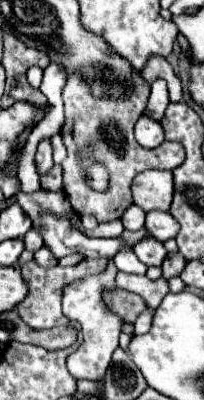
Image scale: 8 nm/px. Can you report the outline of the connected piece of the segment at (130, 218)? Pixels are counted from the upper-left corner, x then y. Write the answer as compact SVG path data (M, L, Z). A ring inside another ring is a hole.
M131 205L131 207L123 213L121 221L123 221L123 227L125 227L125 229L129 229L129 231L139 231L139 229L143 227L143 223L145 223L145 211L143 211L141 207L137 207L137 205Z

